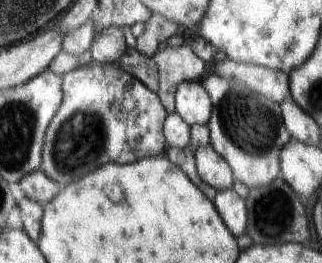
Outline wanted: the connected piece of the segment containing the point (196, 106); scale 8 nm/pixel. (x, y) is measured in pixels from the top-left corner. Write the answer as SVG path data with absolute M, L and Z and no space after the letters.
M184 81L176 89L174 95L176 112L187 125L208 123L212 114L212 101L209 94L199 82Z

